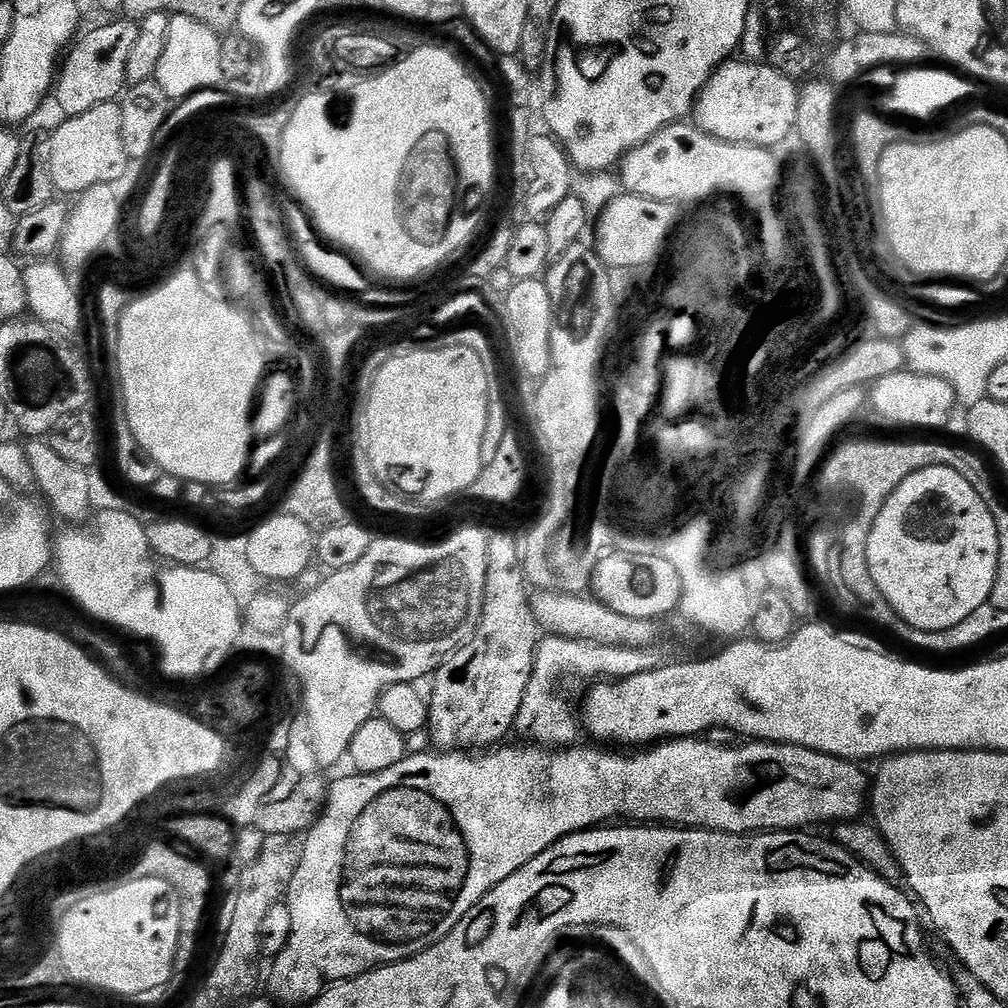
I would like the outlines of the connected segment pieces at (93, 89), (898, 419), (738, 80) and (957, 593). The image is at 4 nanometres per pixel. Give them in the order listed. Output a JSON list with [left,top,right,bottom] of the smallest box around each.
[[54,18,140,117],[870,370,958,428],[690,58,800,148],[866,466,999,632]]

